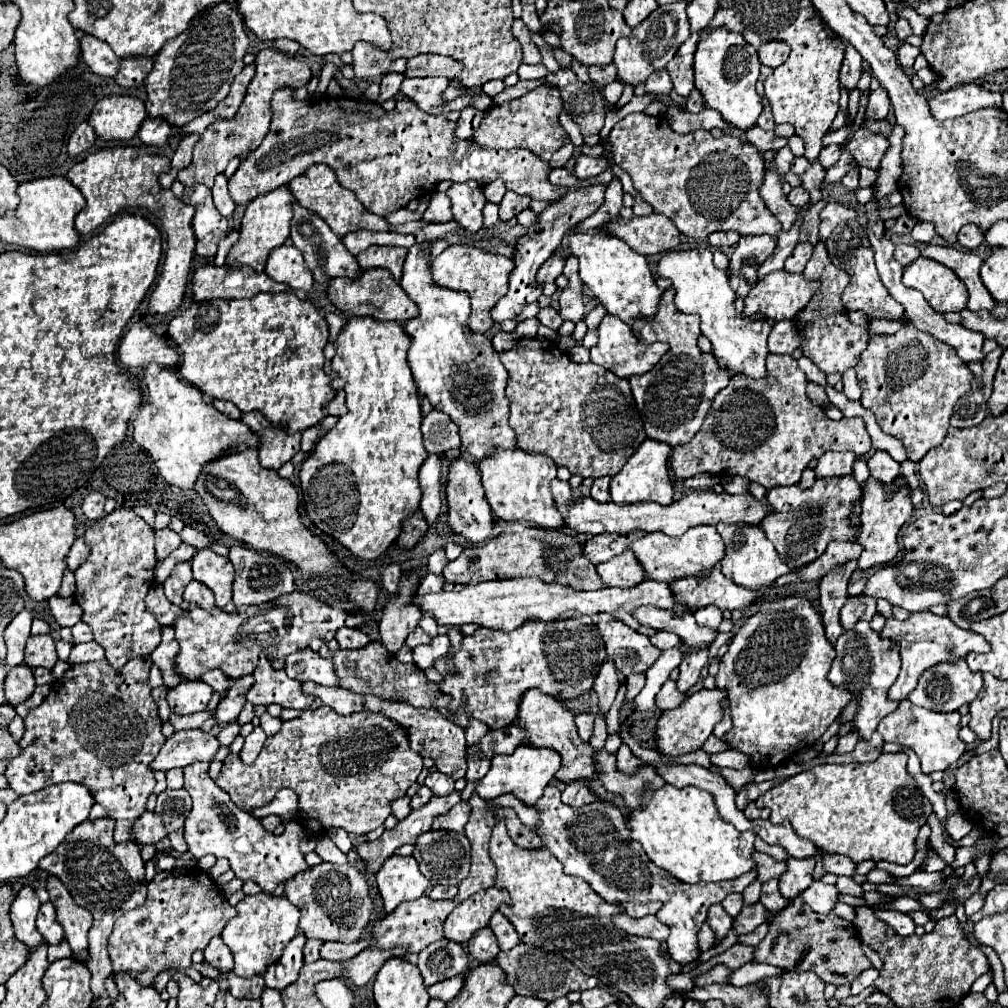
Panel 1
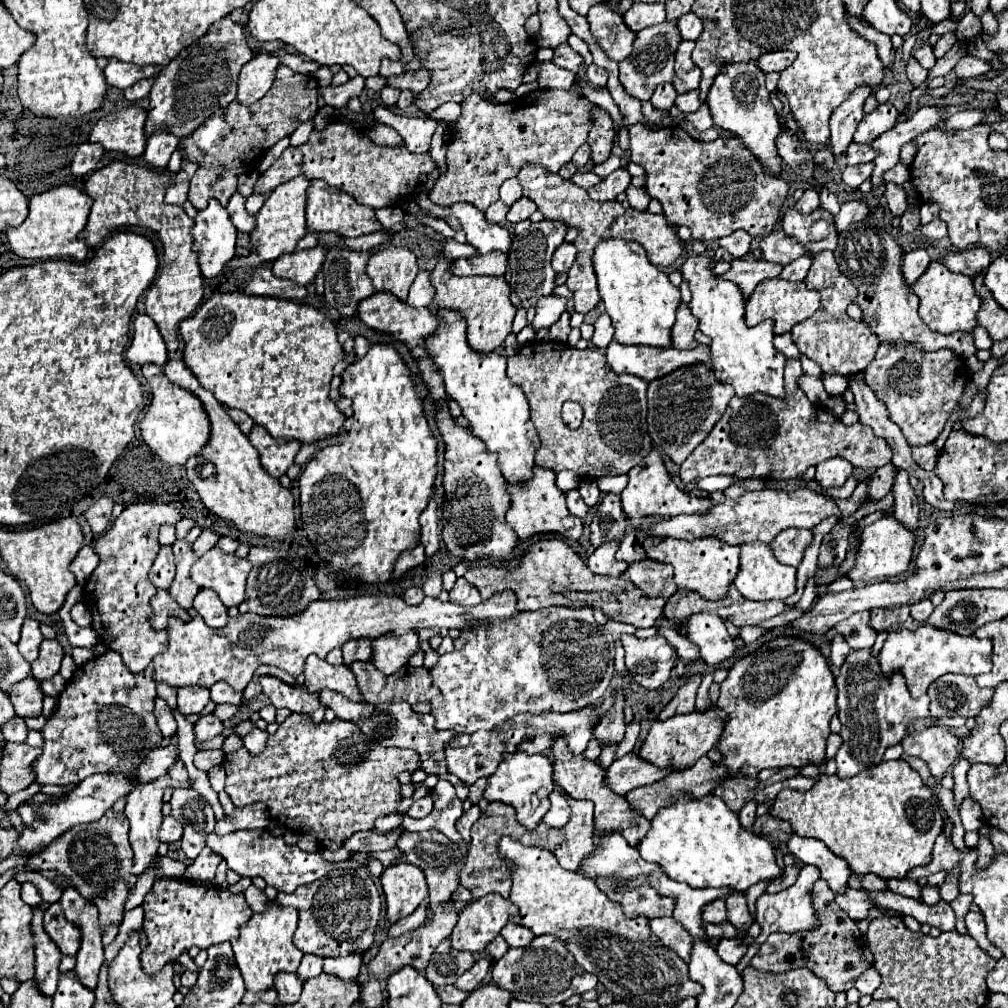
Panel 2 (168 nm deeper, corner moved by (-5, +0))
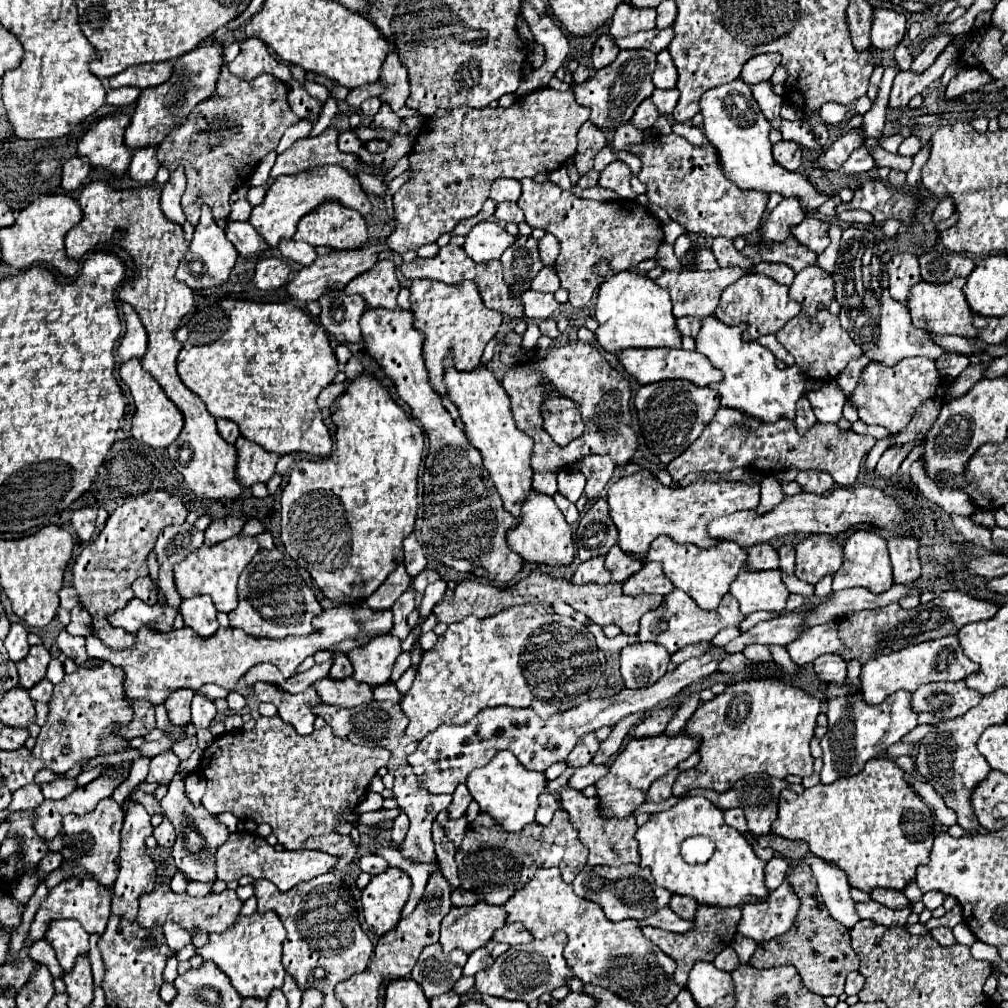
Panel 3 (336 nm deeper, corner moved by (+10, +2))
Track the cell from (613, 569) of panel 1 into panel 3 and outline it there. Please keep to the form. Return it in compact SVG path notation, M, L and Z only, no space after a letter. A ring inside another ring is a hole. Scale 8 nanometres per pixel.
M643 563L641 571L631 575L629 579L625 579L625 583L621 583L621 587L623 587L625 595L643 595L643 593L667 595L669 591L675 589L673 583L663 575L661 563Z

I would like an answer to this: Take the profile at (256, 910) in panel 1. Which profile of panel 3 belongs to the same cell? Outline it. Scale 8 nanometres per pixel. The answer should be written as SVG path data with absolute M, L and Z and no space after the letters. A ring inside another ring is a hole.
M275 911L253 913L249 917L237 917L233 929L209 935L209 941L196 953L203 959L211 959L229 979L241 997L269 997L269 993L283 985L285 967L281 963L281 945L285 941L285 927L277 919Z

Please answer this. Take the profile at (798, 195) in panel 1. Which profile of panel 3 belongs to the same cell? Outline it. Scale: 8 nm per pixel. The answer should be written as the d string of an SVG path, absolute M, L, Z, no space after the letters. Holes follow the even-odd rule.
M783 199L763 221L761 239L765 243L783 241L793 225L799 225L805 219L805 211L801 211L801 203L797 199Z

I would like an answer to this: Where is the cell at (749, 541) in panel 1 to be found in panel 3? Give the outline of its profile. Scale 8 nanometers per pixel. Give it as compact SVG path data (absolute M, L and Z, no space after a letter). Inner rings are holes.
M745 565L731 583L729 593L739 601L741 613L745 615L761 609L781 613L789 597L789 591L781 579L781 569L749 571Z

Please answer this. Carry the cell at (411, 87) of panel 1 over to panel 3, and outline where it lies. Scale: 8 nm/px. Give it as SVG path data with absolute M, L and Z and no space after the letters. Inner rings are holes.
M383 103L371 125L385 127L385 129L391 129L391 131L399 131L399 129L401 129L401 123L403 123L403 119L397 117L393 111L389 111L389 105Z

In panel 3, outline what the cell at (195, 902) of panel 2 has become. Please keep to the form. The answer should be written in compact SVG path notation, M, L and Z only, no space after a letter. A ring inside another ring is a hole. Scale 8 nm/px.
M157 885L151 893L143 893L139 897L137 923L147 933L151 933L155 929L155 925L163 925L167 921L177 923L179 927L183 927L191 935L197 931L221 933L221 931L227 931L229 927L233 927L233 921L239 917L241 907L243 907L243 901L237 897L235 891L229 891L229 889L225 889L223 893L209 893L205 897L191 897L189 893L171 891L169 885Z

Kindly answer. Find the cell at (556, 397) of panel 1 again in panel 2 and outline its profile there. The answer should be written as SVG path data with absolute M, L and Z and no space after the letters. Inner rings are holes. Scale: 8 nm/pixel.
M536 341L522 347L514 357L508 359L508 377L516 383L530 403L530 417L540 435L540 449L536 453L536 465L542 469L558 471L574 471L582 479L598 479L604 475L624 475L634 465L644 461L644 457L652 451L652 441L646 429L646 389L648 383L634 375L616 375L608 369L606 351L598 347L588 347L584 351L570 349L558 341ZM566 401L576 401L584 409L584 427L572 431L564 425L560 417L560 409Z

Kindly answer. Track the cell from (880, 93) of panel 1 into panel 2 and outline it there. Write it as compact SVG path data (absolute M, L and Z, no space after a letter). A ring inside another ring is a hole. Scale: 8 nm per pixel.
M890 103L878 105L878 109L868 113L864 117L864 121L858 125L858 129L854 133L854 143L872 143L876 137L880 137L882 133L886 133L888 129L894 127L896 117L898 117L898 113Z

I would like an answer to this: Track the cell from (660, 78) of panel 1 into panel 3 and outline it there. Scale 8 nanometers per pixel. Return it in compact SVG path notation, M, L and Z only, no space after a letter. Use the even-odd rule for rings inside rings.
M651 97L645 99L645 103L641 103L633 115L633 125L639 127L639 129L651 129L653 123L657 121L659 117L659 111L653 107L653 101Z

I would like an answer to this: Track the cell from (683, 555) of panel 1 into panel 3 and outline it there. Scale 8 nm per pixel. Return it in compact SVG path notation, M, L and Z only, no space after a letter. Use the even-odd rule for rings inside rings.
M667 535L657 537L649 551L647 561L661 561L665 577L681 591L685 591L701 609L715 609L721 597L729 591L729 585L735 581L739 567L747 559L747 551L733 541L719 541L713 547L695 547L691 543L675 543Z

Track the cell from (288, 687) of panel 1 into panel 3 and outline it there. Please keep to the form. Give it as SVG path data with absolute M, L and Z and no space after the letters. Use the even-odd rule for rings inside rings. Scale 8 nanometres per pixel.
M255 683L253 689L255 689L255 697L259 701L273 703L279 711L279 717L285 723L293 725L297 729L297 733L309 735L313 731L315 715L311 709L317 703L321 703L319 695L313 689L307 689L307 691L297 693L297 695L287 693L287 691L279 689L277 685L271 685L271 683Z

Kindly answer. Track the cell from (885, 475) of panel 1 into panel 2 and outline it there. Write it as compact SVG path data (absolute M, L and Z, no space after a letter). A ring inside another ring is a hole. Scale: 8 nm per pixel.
M898 471L896 473L896 485L894 485L894 517L908 527L912 533L918 531L918 501L916 495L908 483L908 473L906 471Z

